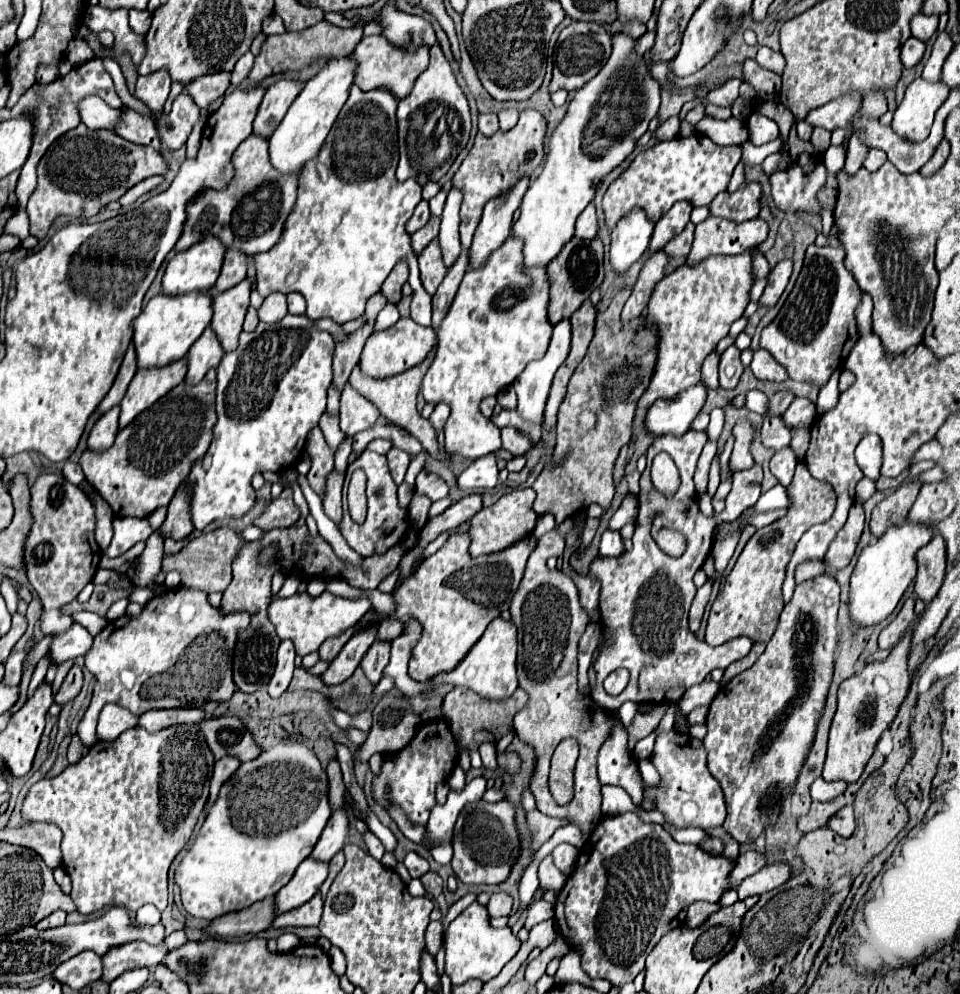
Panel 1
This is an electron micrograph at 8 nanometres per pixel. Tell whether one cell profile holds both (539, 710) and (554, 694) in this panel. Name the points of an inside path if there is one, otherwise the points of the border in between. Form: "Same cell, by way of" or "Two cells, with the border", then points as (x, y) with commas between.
Same cell, by way of (540, 697)

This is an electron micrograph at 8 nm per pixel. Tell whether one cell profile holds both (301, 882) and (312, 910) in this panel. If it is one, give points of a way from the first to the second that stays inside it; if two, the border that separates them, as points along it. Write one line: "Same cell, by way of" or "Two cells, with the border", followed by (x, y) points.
Two cells, with the border (277, 915), (294, 910), (294, 908), (299, 908), (320, 891)

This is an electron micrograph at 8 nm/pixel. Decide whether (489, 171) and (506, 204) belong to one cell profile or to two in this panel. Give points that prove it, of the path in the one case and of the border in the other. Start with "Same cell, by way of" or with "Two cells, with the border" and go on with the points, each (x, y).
Two cells, with the border (467, 249), (471, 246), (485, 205), (490, 200), (511, 192), (513, 187), (520, 181), (520, 178), (525, 177), (525, 175), (530, 177)

